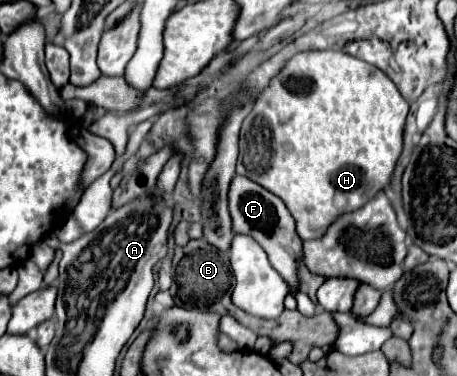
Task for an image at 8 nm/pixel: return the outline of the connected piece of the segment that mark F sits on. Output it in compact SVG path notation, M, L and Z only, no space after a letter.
M235 176L231 180L231 190L229 190L229 210L231 210L231 220L233 220L233 230L235 234L247 234L259 242L259 246L267 252L271 266L285 278L289 284L289 294L285 297L284 306L289 310L297 308L295 294L299 292L299 262L305 260L303 252L303 240L299 238L295 230L295 218L291 218L291 212L287 210L285 202L259 186L257 182L251 182L247 176Z

